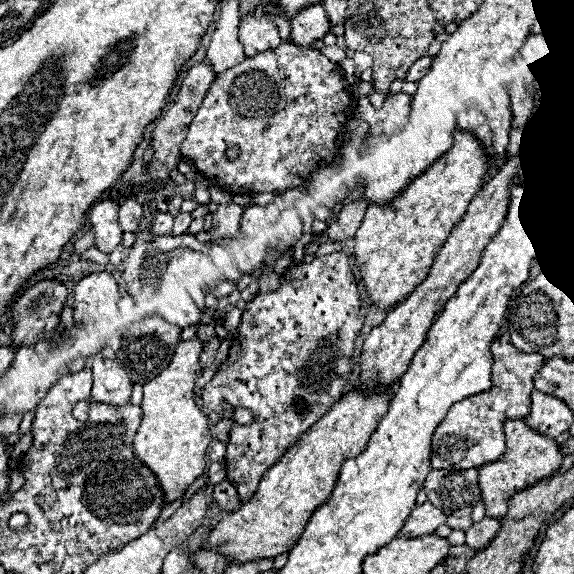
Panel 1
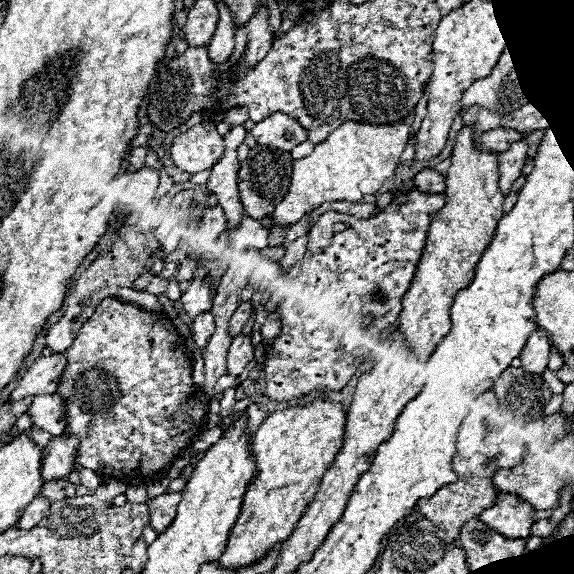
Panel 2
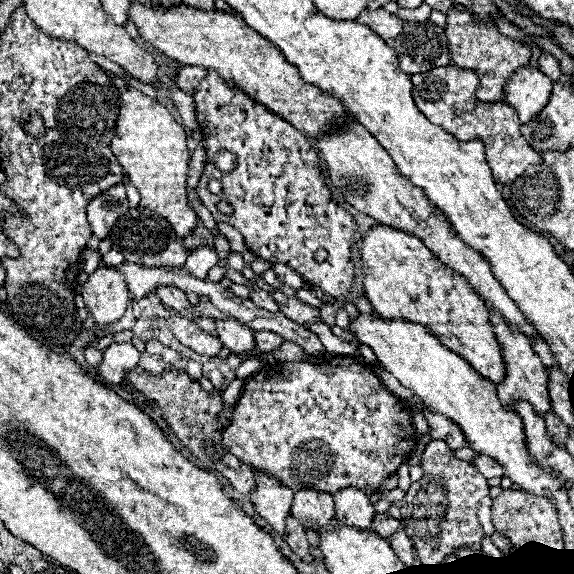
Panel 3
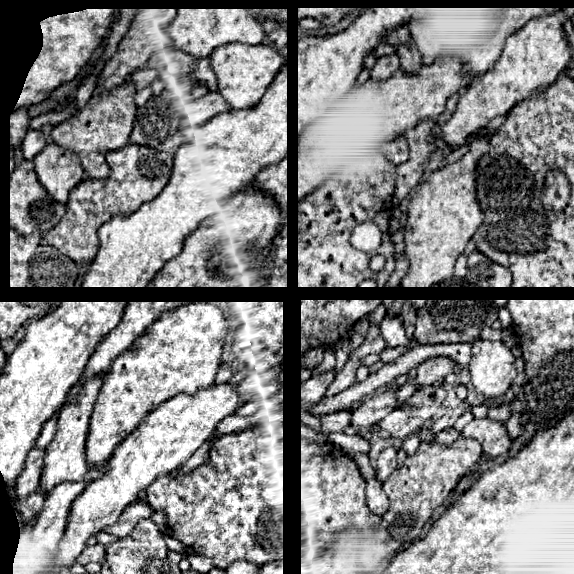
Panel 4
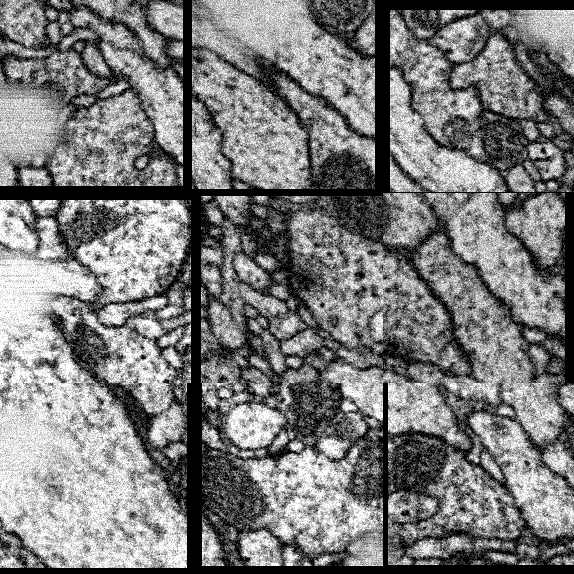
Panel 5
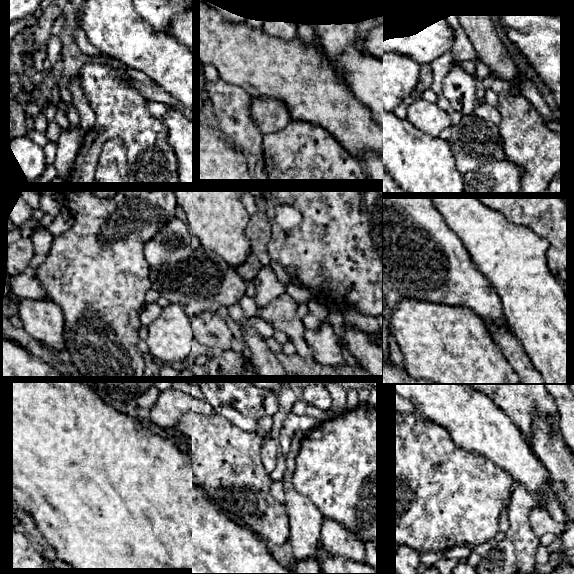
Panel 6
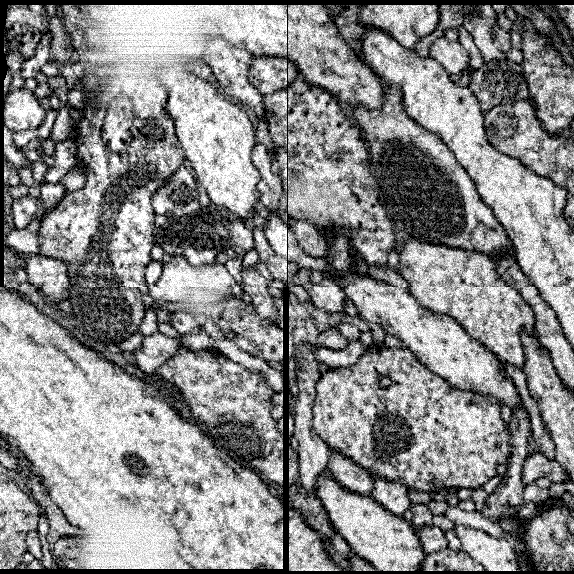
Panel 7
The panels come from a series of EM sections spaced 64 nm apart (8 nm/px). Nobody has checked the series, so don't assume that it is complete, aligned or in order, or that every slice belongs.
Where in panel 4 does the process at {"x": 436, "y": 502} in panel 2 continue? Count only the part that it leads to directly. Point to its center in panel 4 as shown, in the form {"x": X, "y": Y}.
{"x": 137, "y": 175}

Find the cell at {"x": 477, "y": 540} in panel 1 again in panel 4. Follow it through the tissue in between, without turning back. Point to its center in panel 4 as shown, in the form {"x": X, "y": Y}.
{"x": 140, "y": 79}

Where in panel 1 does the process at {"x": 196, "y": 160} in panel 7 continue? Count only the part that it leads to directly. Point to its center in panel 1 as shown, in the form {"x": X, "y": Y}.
{"x": 175, "y": 433}

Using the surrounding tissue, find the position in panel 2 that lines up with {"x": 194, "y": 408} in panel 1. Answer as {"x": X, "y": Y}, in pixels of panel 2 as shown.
{"x": 335, "y": 199}

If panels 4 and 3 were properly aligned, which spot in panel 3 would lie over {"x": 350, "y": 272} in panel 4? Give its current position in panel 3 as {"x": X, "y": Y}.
{"x": 242, "y": 194}

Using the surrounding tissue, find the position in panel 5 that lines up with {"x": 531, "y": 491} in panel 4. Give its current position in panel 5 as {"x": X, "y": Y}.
{"x": 107, "y": 456}

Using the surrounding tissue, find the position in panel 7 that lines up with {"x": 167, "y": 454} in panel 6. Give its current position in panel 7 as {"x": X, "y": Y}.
{"x": 155, "y": 400}

